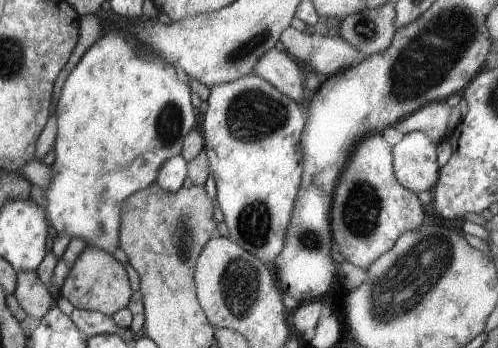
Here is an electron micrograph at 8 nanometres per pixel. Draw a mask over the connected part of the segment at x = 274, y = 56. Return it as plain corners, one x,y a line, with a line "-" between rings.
272,48
270,52
266,52
262,57
259,57
252,73
263,77
296,101
309,98
304,93
306,87
302,69
300,69
300,65
298,65
294,56
287,51
283,52

